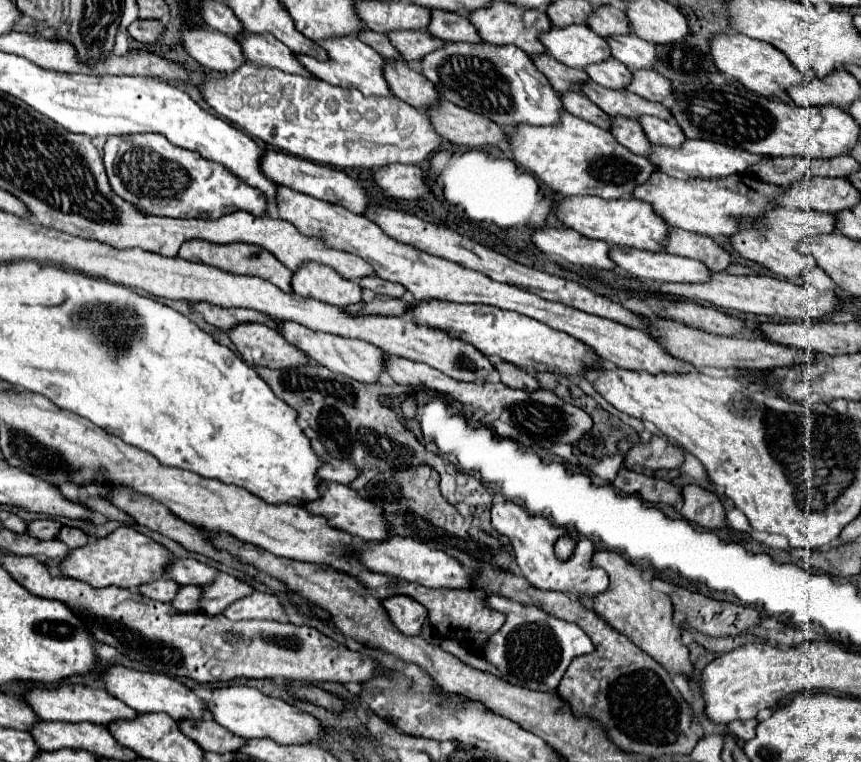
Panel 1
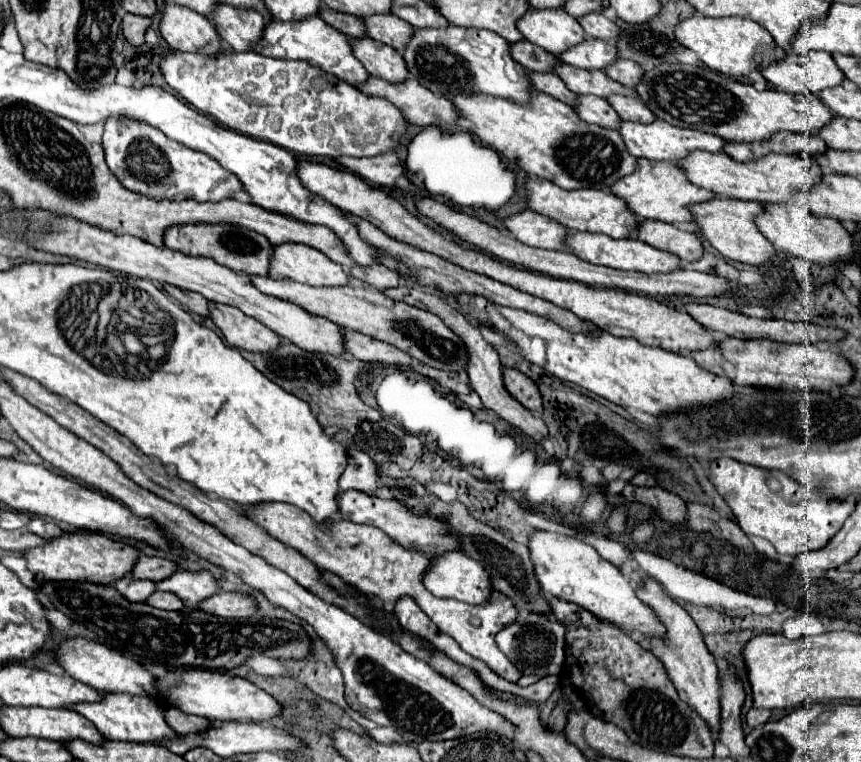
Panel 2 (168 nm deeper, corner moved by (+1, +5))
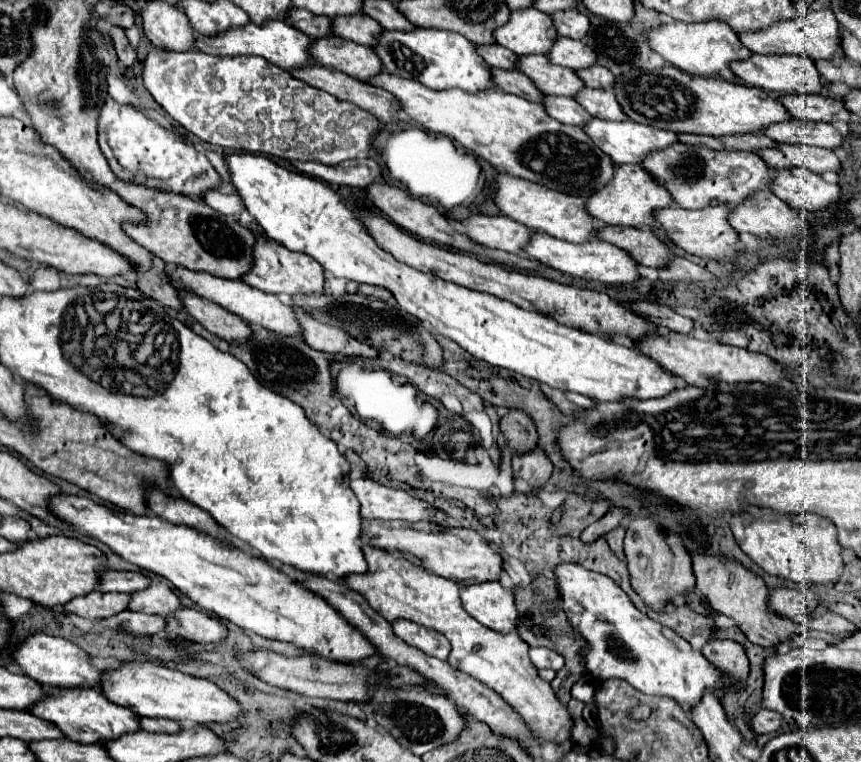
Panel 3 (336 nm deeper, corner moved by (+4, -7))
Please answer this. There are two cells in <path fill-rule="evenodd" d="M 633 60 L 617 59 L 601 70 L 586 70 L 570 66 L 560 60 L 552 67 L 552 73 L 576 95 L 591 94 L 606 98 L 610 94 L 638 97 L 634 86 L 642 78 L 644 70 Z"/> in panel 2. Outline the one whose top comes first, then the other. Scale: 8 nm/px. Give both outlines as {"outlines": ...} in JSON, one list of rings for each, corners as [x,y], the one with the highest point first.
{"outlines":[[[[617,59],[609,64],[609,66],[606,66],[602,72],[608,78],[614,80],[614,82],[619,82],[622,86],[633,88],[644,73],[641,67],[640,63],[635,63],[633,60]]],[[[558,60],[557,64],[552,67],[552,73],[555,73],[576,95],[591,94],[606,98],[610,94],[622,94],[638,97],[634,88],[614,82],[601,70],[577,68]]]]}

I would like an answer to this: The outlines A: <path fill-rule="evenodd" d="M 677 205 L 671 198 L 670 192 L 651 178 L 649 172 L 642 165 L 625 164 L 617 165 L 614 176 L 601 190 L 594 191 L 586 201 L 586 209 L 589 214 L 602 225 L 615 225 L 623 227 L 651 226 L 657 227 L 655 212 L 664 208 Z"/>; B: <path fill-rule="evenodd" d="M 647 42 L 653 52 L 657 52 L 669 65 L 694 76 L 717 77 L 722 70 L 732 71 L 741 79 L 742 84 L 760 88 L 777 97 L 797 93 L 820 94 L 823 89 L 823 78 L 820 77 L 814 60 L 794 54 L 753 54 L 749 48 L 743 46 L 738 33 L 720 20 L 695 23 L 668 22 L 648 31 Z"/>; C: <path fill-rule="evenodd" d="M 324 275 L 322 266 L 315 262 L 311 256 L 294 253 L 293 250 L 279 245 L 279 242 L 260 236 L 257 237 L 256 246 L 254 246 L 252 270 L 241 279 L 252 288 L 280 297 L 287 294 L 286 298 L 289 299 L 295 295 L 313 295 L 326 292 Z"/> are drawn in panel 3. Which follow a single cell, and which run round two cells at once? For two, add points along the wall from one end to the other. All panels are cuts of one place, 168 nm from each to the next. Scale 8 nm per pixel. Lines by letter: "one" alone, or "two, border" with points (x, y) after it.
A: one
B: two, border (753, 54), (744, 60), (734, 61), (730, 65), (731, 70)
C: one

